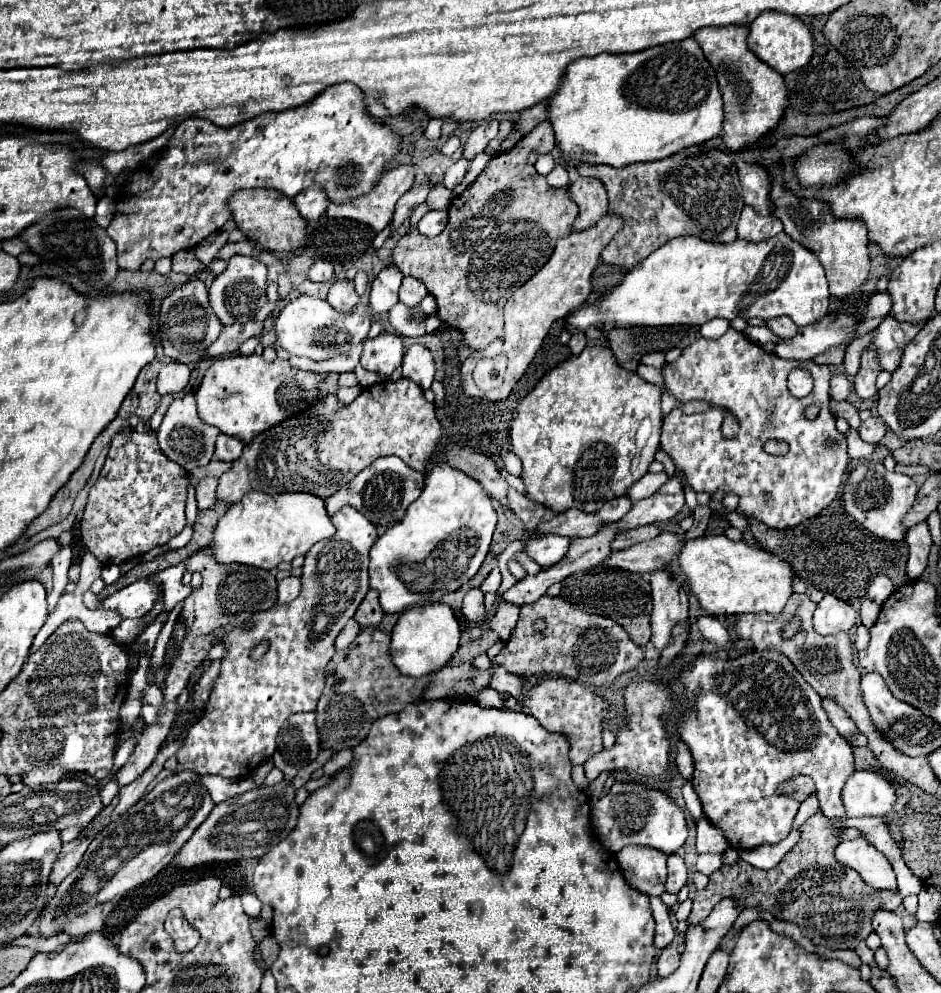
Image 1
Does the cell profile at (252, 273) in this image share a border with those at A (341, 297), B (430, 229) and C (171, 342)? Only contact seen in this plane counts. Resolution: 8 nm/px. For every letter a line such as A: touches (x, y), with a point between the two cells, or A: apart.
A: apart
B: apart
C: touches (213, 309)

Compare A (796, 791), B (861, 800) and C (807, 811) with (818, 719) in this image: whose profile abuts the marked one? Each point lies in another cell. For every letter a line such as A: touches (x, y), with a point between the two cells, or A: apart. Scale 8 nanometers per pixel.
A: touches (798, 775)
B: touches (841, 793)
C: touches (819, 803)

